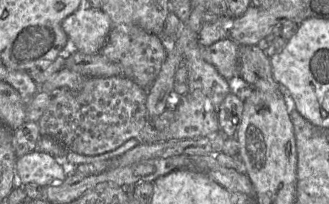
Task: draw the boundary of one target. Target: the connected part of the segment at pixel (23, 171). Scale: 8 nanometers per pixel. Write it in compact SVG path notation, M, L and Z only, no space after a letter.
M34 150L16 160L17 183L47 187L61 182L69 174L69 168L52 155Z

